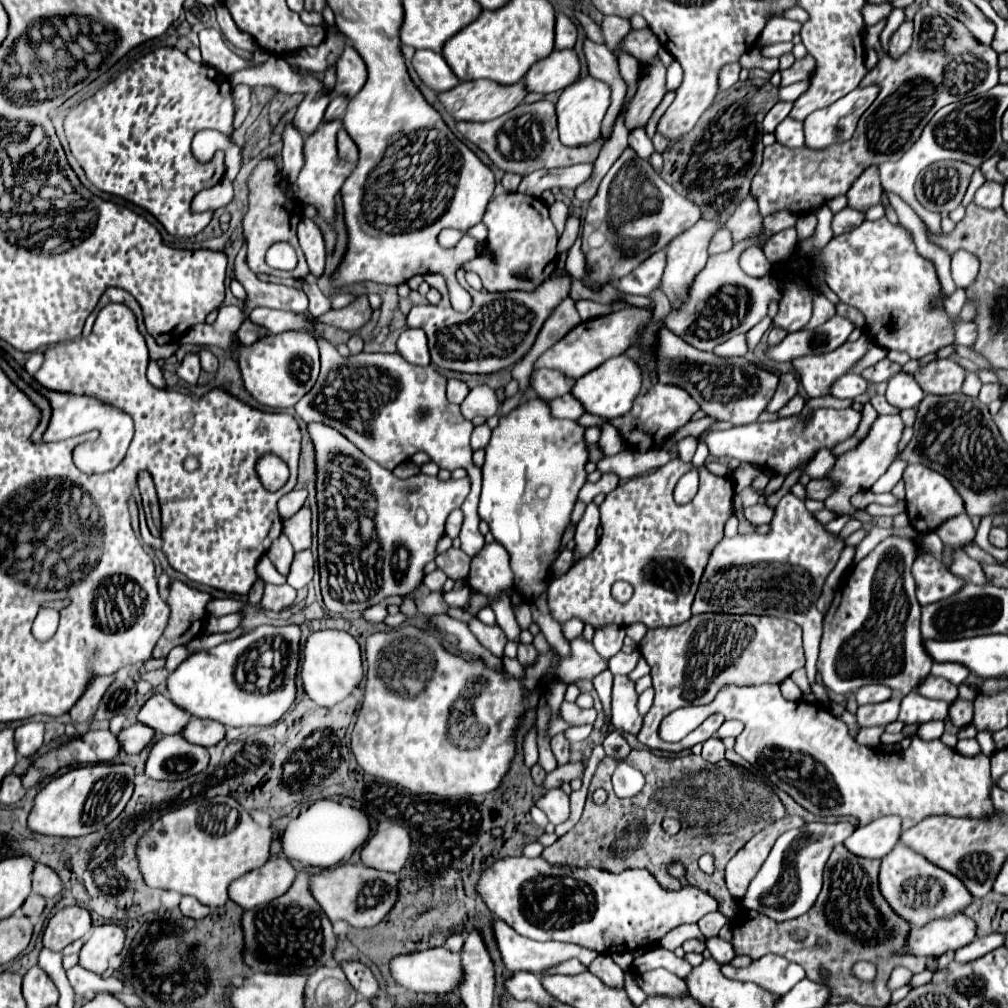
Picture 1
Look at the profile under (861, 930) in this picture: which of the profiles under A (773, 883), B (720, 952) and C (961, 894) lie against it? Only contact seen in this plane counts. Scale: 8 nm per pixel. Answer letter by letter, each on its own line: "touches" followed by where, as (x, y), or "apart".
A: touches (810, 907)
B: touches (733, 949)
C: touches (886, 900)

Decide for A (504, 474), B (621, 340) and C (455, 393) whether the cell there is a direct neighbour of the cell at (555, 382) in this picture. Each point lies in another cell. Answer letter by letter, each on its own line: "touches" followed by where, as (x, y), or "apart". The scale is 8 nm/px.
A: touches (540, 399)
B: touches (555, 371)
C: apart

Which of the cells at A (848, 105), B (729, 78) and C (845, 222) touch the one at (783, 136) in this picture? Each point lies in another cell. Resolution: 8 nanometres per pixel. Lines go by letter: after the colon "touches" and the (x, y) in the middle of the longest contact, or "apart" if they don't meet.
A: touches (803, 133)
B: apart
C: apart

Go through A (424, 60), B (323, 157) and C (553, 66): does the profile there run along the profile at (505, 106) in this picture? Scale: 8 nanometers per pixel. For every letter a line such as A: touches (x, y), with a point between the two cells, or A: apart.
A: touches (449, 88)
B: apart
C: touches (523, 86)

